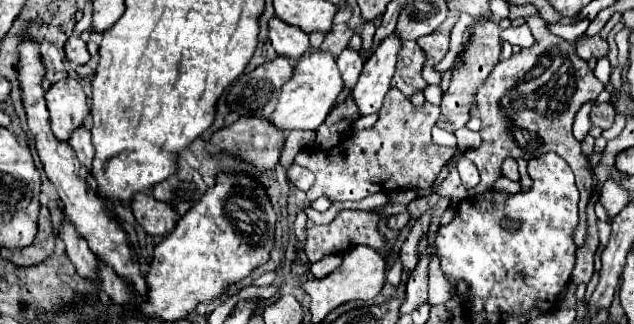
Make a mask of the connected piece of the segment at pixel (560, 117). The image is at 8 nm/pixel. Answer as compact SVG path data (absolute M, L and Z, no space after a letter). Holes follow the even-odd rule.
M526 17L532 29L536 45L514 53L508 61L500 61L488 75L488 81L480 87L476 95L478 117L482 119L480 135L482 145L478 149L466 151L464 155L474 161L480 182L475 187L475 195L492 190L493 184L501 177L502 163L514 157L520 167L520 177L524 183L526 161L538 153L554 151L564 161L570 163L576 175L576 187L580 191L579 223L574 231L574 243L584 247L586 241L586 205L592 195L592 165L588 155L582 153L580 141L572 135L574 115L586 101L596 101L604 91L604 85L596 79L590 65L578 57L574 45L558 35L554 35L542 17ZM520 127L524 131L520 131ZM540 139L540 141L534 141Z

